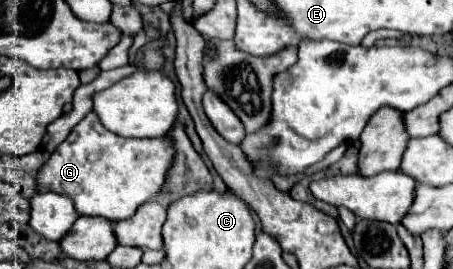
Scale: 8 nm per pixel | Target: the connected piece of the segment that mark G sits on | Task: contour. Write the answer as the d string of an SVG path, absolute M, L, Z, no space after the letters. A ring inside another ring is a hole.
M88 112L38 170L38 186L70 196L80 216L102 216L114 224L134 216L140 204L154 198L166 180L172 156L174 150L166 138L136 140L116 136L102 128L94 112Z

